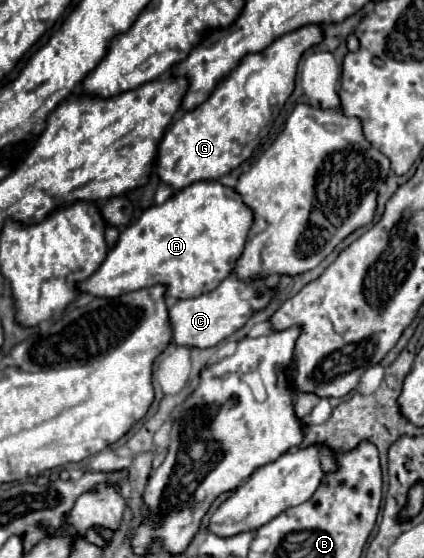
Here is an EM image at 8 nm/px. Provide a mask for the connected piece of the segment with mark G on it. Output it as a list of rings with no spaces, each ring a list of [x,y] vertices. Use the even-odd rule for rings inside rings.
[[[314,24],[284,34],[264,52],[248,54],[238,68],[214,88],[204,104],[180,114],[158,146],[156,174],[160,182],[178,192],[200,180],[218,180],[246,162],[290,98],[300,56],[320,40],[322,32]]]

